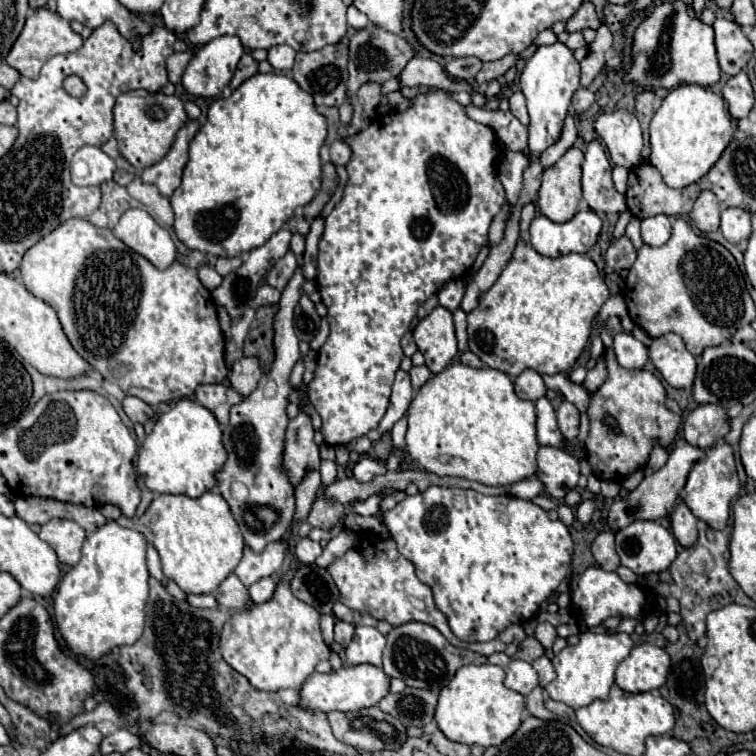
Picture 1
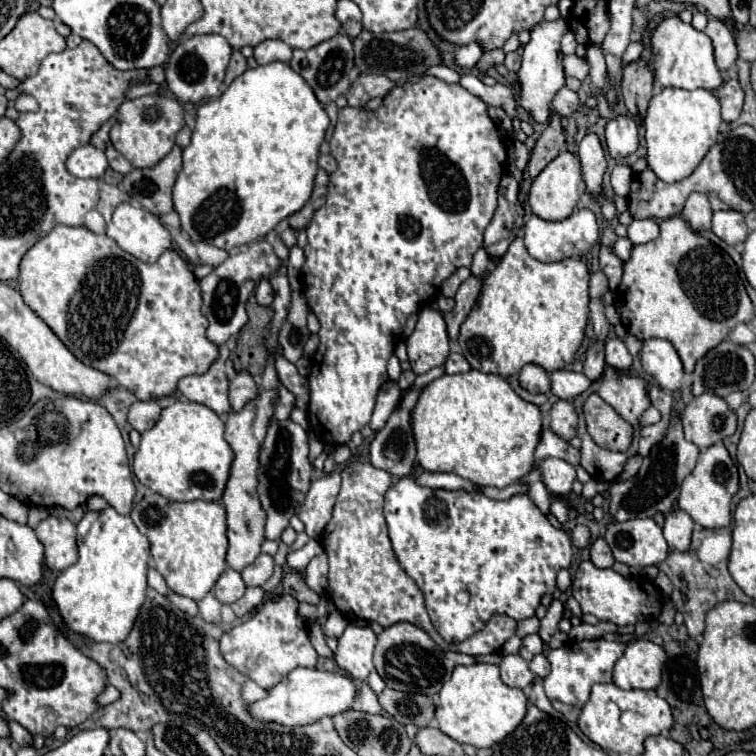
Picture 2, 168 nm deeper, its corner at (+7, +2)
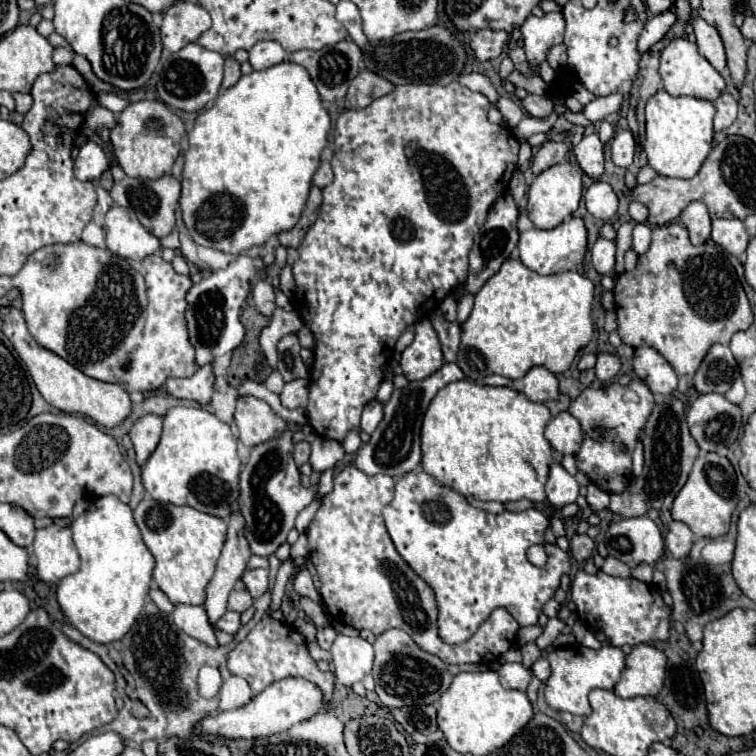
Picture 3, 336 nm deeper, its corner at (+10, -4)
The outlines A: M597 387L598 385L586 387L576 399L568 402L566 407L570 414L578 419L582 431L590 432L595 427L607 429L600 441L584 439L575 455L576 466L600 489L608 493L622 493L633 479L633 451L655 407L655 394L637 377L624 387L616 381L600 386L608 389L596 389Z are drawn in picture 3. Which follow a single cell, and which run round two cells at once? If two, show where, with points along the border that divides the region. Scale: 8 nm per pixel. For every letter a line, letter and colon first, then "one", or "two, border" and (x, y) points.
A: one

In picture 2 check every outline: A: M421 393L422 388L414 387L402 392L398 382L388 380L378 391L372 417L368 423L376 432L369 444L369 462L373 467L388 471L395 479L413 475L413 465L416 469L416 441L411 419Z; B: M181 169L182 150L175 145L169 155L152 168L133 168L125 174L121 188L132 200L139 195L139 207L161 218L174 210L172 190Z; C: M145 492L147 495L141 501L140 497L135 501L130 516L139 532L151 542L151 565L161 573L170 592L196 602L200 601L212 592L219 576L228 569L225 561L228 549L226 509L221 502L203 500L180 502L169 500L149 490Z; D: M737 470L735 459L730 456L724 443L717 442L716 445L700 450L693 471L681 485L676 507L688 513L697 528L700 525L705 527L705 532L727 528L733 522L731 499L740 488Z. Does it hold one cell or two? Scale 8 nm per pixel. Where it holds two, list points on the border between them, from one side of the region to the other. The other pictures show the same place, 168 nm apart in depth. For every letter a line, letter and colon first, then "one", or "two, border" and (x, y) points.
A: two, border (402, 392), (396, 406), (384, 424), (375, 431)
B: one
C: one
D: one

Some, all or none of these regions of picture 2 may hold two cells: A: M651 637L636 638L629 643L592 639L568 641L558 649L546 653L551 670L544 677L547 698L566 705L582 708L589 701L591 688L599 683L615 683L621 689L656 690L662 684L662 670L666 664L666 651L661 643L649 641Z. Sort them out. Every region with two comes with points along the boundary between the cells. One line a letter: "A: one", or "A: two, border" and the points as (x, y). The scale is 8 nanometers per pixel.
A: two, border (628, 643), (614, 664), (611, 674), (612, 681)

